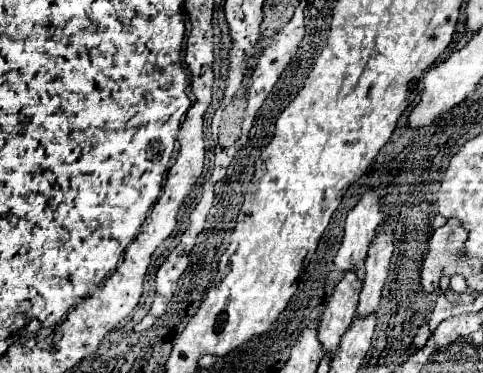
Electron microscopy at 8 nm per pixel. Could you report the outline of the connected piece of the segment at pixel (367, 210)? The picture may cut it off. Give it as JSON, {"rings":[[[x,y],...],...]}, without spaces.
{"rings":[[[366,192],[346,216],[342,246],[334,258],[334,264],[340,272],[356,270],[358,278],[364,280],[364,258],[372,240],[376,238],[378,220],[382,220],[378,194]]]}

